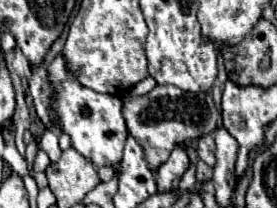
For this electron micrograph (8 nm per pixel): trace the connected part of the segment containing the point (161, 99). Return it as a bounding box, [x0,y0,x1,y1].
[122,86,220,170]

